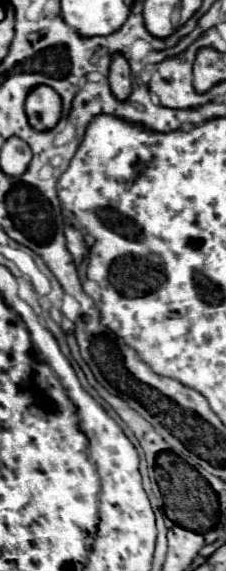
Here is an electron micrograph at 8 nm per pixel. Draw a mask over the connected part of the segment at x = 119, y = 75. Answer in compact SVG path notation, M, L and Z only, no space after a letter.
M114 54L110 62L110 88L118 100L126 100L132 90L132 78L130 78L130 64L124 54Z

